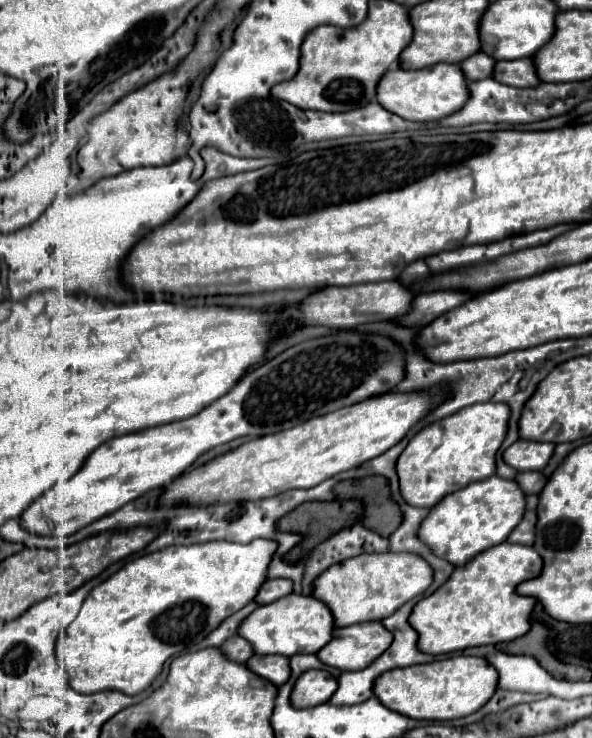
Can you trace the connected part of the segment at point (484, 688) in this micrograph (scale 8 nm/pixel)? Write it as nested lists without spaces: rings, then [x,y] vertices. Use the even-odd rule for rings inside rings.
[[[451,657],[407,669],[391,669],[375,681],[375,697],[389,709],[395,709],[419,721],[451,721],[479,711],[497,691],[499,673],[481,657]]]

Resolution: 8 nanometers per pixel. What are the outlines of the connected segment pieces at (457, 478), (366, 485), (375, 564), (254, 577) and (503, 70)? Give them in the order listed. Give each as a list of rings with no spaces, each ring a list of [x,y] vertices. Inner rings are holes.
[[[483,403],[483,405],[471,405],[471,409],[463,409],[455,413],[453,417],[445,417],[443,421],[435,421],[433,425],[421,429],[405,447],[397,461],[397,473],[401,483],[403,499],[413,507],[435,507],[443,497],[449,493],[463,489],[469,483],[483,481],[491,475],[495,475],[495,455],[507,435],[507,423],[511,417],[511,409],[503,403]]]
[[[381,475],[365,477],[361,483],[339,483],[335,485],[335,495],[361,499],[365,505],[363,525],[381,537],[389,537],[403,523],[403,513],[391,497],[389,481]]]
[[[373,553],[357,555],[331,565],[313,583],[313,597],[319,597],[335,613],[337,627],[349,627],[365,621],[381,621],[401,605],[425,593],[433,583],[433,567],[415,553]]]
[[[255,539],[247,545],[231,541],[207,541],[189,547],[167,547],[163,551],[137,557],[123,569],[97,585],[85,599],[77,619],[57,643],[57,659],[69,673],[69,685],[79,693],[115,689],[137,695],[153,685],[165,661],[201,643],[229,615],[251,603],[267,579],[267,569],[277,551],[271,539]]]
[[[533,57],[519,61],[497,61],[493,77],[503,81],[503,85],[519,85],[519,87],[537,87],[541,81],[537,77]]]

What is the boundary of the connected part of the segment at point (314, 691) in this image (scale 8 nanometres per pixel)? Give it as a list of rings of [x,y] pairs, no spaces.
[[[325,669],[305,671],[291,693],[293,707],[315,707],[319,703],[327,703],[331,695],[337,691],[337,679]]]

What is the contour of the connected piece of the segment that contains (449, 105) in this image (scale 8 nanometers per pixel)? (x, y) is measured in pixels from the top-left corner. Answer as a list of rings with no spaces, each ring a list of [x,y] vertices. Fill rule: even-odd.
[[[439,63],[439,65],[417,69],[417,71],[391,69],[383,75],[383,81],[379,83],[379,89],[377,89],[377,101],[391,113],[397,113],[399,117],[409,119],[409,121],[443,119],[463,109],[469,97],[471,93],[467,89],[467,79],[465,79],[463,69],[451,63]]]

